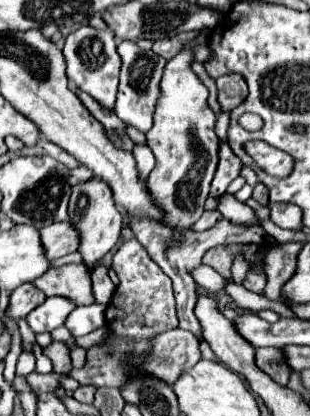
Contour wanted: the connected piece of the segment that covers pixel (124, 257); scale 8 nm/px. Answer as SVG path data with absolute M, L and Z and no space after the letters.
M136 239L126 241L114 255L112 269L116 271L120 285L112 297L112 303L106 309L106 323L110 335L128 335L136 339L132 363L142 363L142 353L148 351L148 341L162 331L178 327L172 281L164 271L148 257L146 249L138 245Z

